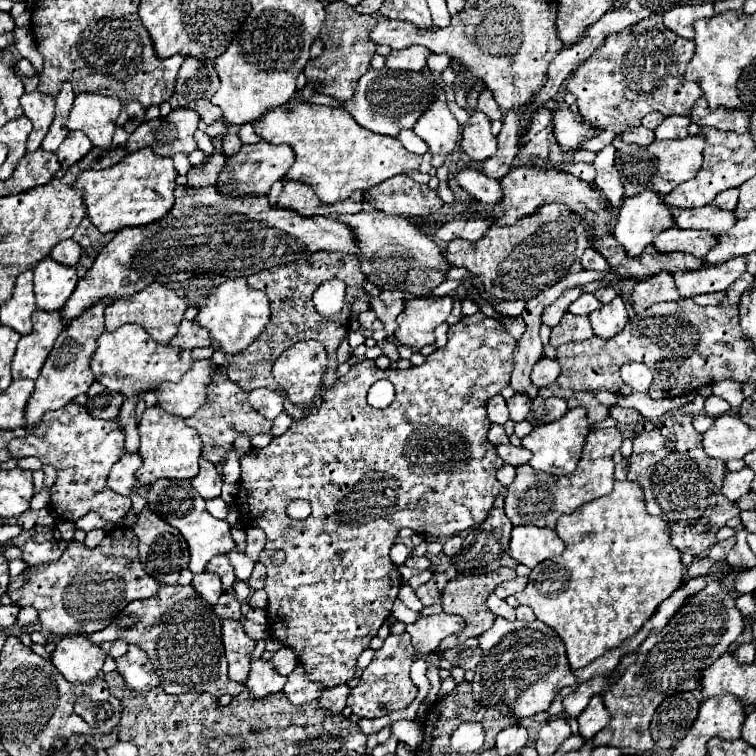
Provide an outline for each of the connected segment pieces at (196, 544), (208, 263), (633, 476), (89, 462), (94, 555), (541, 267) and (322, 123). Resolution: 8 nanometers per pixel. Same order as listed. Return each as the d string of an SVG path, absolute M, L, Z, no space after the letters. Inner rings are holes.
M156 480L146 488L146 502L148 508L160 516L164 522L174 526L182 532L184 540L188 542L190 552L190 564L188 570L192 574L204 572L208 560L216 554L226 554L232 550L234 540L230 536L230 524L226 520L214 518L210 512L206 512L206 502L198 492L194 492L190 480Z
M178 186L174 194L176 194L176 204L166 216L162 216L152 224L146 224L144 228L122 228L120 232L116 232L114 240L104 246L94 266L86 272L84 278L78 280L76 290L60 310L60 316L66 326L70 326L74 318L78 318L82 312L98 304L100 300L128 298L144 290L152 282L172 288L184 298L188 306L202 308L206 304L206 298L212 296L212 292L220 286L220 282L226 282L230 278L248 278L260 270L268 270L278 264L290 264L306 256L312 256L316 252L340 252L340 254L354 254L354 256L358 256L360 252L354 232L344 222L324 218L324 216L304 218L292 210L270 206L266 196L250 196L250 194L226 196L218 192L216 186L198 188L198 190L190 186Z
M682 418L688 422L674 424L672 442L666 442L666 438L658 430L638 434L634 438L634 452L628 458L628 480L636 480L642 486L646 496L646 510L666 520L672 532L672 546L690 548L682 552L692 552L694 556L700 556L706 548L716 544L718 528L722 528L730 518L738 516L740 510L720 492L726 464L722 460L706 456L702 448L702 434L694 430L692 418ZM706 526L712 528L706 530Z
M68 404L56 412L48 412L40 428L34 428L24 438L12 440L8 450L12 458L36 456L42 464L56 468L58 480L52 486L50 508L60 520L72 522L88 512L96 512L106 522L118 522L132 506L128 496L112 492L106 484L112 464L124 454L124 434L116 420L96 420L80 406Z
M118 526L112 528L96 548L88 548L72 540L68 548L62 552L60 560L30 566L30 576L26 580L22 576L12 578L8 586L8 594L16 606L32 606L38 612L42 630L50 634L66 636L66 634L80 634L82 628L84 634L106 628L116 618L116 614L120 614L126 608L126 604L130 604L132 600L146 600L150 596L156 596L158 588L160 584L142 570L142 564L138 560L138 540L132 528Z
M548 204L538 212L520 218L510 228L492 226L480 240L452 240L446 248L450 266L466 268L480 278L484 292L498 300L530 300L538 292L556 284L564 276L582 270L580 258L588 248L588 234L582 218L570 212L564 204Z
M300 104L288 110L286 106L280 106L254 122L254 128L262 138L266 132L272 144L290 144L294 148L296 162L286 178L310 184L324 204L340 202L354 190L368 190L392 176L418 172L422 162L422 156L404 150L396 138L374 134L358 126L344 108Z

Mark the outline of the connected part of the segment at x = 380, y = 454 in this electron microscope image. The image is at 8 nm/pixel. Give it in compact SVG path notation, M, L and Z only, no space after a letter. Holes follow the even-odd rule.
M478 312L474 316L464 316L458 324L450 326L448 344L444 348L436 350L434 354L430 354L426 358L426 362L422 366L418 366L418 368L412 366L408 370L392 370L392 368L380 370L372 360L364 358L358 364L354 364L350 368L350 372L346 376L342 376L334 386L322 386L322 376L326 372L328 356L326 356L324 346L320 342L296 342L296 344L292 344L288 350L284 350L276 358L276 362L272 366L274 380L276 380L278 386L282 386L282 390L286 392L286 398L290 402L294 402L296 408L304 410L304 416L302 418L294 418L292 426L288 428L288 432L284 432L282 436L274 438L266 448L260 448L260 450L250 452L250 454L240 458L242 474L240 474L240 480L238 480L238 486L240 486L238 490L240 492L236 494L236 506L238 506L238 512L240 512L242 528L258 526L268 536L266 548L260 554L260 562L268 570L266 584L264 584L264 590L268 594L268 606L266 606L266 612L268 612L268 634L270 634L270 638L278 640L284 648L294 650L294 654L298 658L298 664L304 668L306 678L310 682L320 682L324 686L338 686L338 684L344 684L346 680L354 678L354 674L356 674L356 660L358 660L360 652L370 646L370 640L376 636L378 628L392 614L392 602L398 598L398 590L402 586L402 578L400 578L398 568L392 564L388 554L390 554L390 548L394 546L394 540L396 540L400 528L412 528L414 532L420 532L422 536L438 536L438 538L442 538L442 536L454 536L456 532L462 532L462 530L468 530L472 526L478 526L488 516L488 510L492 508L494 498L502 490L502 484L496 480L496 470L504 462L496 456L494 446L488 444L488 440L486 440L486 432L490 428L490 420L486 418L486 402L492 396L500 394L504 386L508 386L512 368L514 368L514 348L516 348L516 340L508 334L508 330L496 318L490 318L490 316L482 314L482 312ZM380 378L390 380L394 384L394 388L396 388L394 402L388 408L384 408L384 410L376 410L376 408L368 406L368 402L366 402L368 388L374 382L378 382ZM316 396L320 396L324 400L320 408L312 406L312 398L316 398ZM292 500L306 500L306 502L310 502L312 514L306 520L292 520L290 516L286 516L284 508ZM274 548L282 548L286 552L286 560L284 560L282 566L272 566L270 564L270 554L272 554Z

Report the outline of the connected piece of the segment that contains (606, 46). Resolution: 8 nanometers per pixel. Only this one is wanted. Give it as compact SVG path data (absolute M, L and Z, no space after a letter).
M650 16L624 32L608 36L598 52L568 76L568 92L576 96L580 116L586 122L616 134L640 126L640 120L654 110L664 116L688 116L694 102L702 96L700 86L684 86L684 68L692 56L692 40L676 36L664 26L660 16Z

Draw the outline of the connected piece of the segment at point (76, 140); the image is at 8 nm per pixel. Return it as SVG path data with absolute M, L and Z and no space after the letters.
M80 130L68 132L66 140L58 146L56 156L60 160L62 170L68 170L70 166L74 166L82 156L86 156L92 150L92 142L88 140L88 136Z

